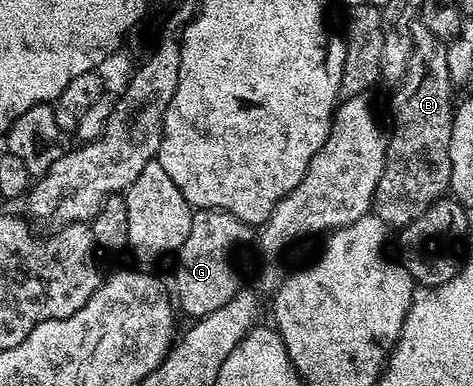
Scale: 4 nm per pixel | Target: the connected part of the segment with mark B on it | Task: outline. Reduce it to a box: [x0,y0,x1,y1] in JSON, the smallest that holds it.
[372,25,455,229]

